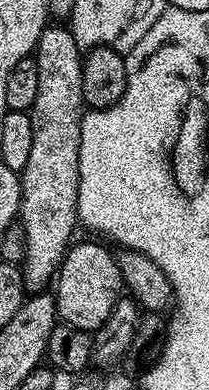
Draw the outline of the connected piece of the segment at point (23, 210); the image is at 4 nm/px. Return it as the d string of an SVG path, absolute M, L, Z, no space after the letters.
M47 25L40 33L40 41L34 46L32 58L36 61L36 69L40 69L40 78L36 101L29 109L32 149L28 165L24 165L20 173L22 196L17 218L24 229L26 242L26 252L20 264L22 280L26 283L27 292L42 293L51 286L62 256L75 238L74 227L79 226L78 158L80 125L84 114L84 51L76 45L69 26Z

